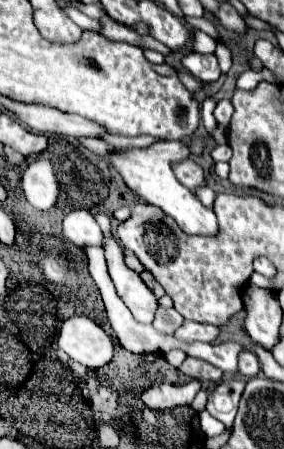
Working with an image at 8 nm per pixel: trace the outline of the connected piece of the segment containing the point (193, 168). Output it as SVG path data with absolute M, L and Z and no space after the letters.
M185 159L183 163L173 165L173 169L175 169L175 175L179 177L179 181L181 181L187 189L191 189L193 193L195 193L199 187L207 185L203 167L197 165L193 159Z

